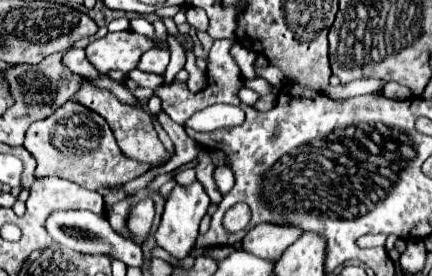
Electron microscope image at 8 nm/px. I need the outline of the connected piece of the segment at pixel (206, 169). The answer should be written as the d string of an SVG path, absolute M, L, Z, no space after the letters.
M200 151L200 155L198 155L198 159L200 159L200 163L196 165L196 179L204 185L204 189L206 189L206 193L210 195L210 199L212 199L212 203L214 205L218 205L220 201L222 201L222 193L218 191L218 187L216 187L216 183L214 183L214 163L210 161L210 155L208 155L208 151Z

